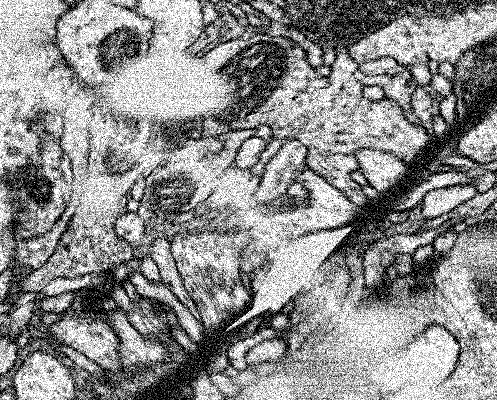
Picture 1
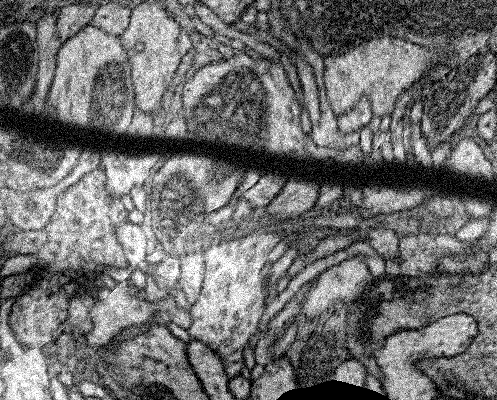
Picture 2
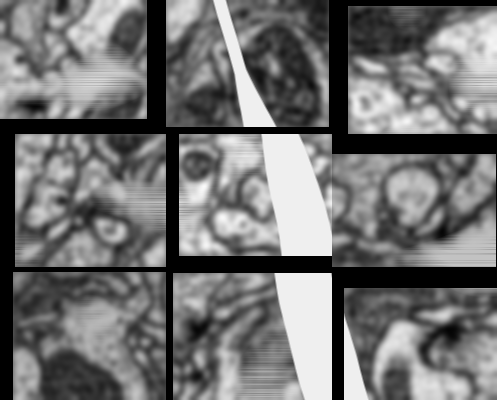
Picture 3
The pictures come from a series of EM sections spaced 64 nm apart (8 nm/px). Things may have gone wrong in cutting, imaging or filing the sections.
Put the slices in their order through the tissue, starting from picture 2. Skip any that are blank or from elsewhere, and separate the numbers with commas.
2, 1, 3

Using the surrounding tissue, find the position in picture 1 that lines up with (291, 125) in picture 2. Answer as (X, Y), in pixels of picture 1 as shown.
(301, 72)

